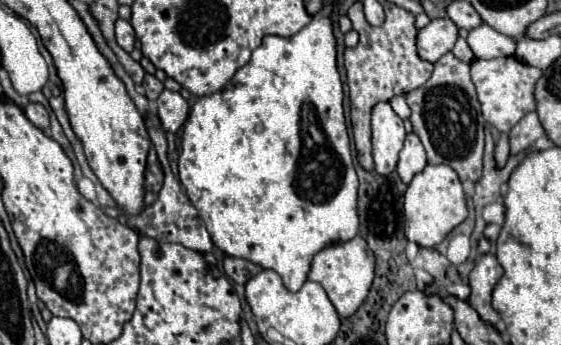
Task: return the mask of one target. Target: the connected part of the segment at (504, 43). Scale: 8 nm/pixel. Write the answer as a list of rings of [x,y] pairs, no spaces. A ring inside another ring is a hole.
[[[481,24],[473,30],[469,30],[467,44],[473,50],[475,58],[499,58],[499,56],[513,56],[515,52],[515,40],[493,30],[487,24]]]

